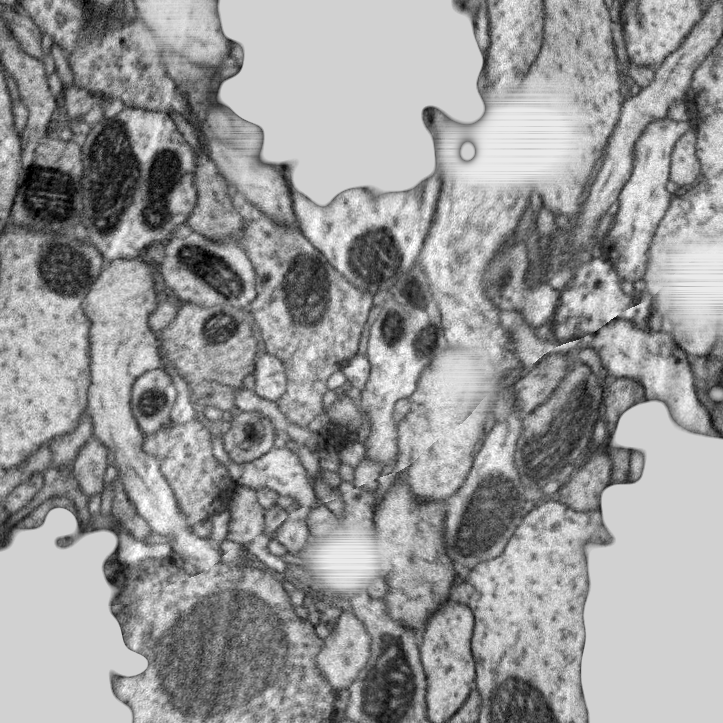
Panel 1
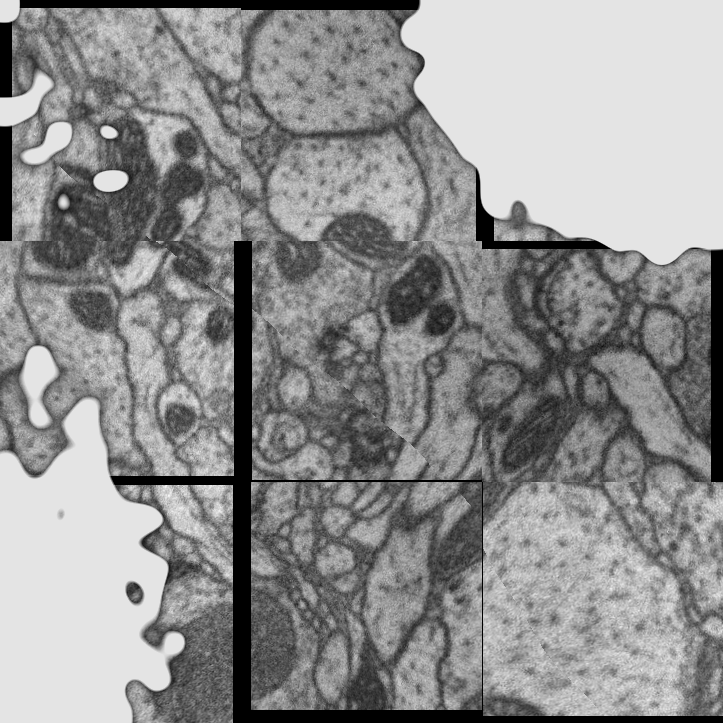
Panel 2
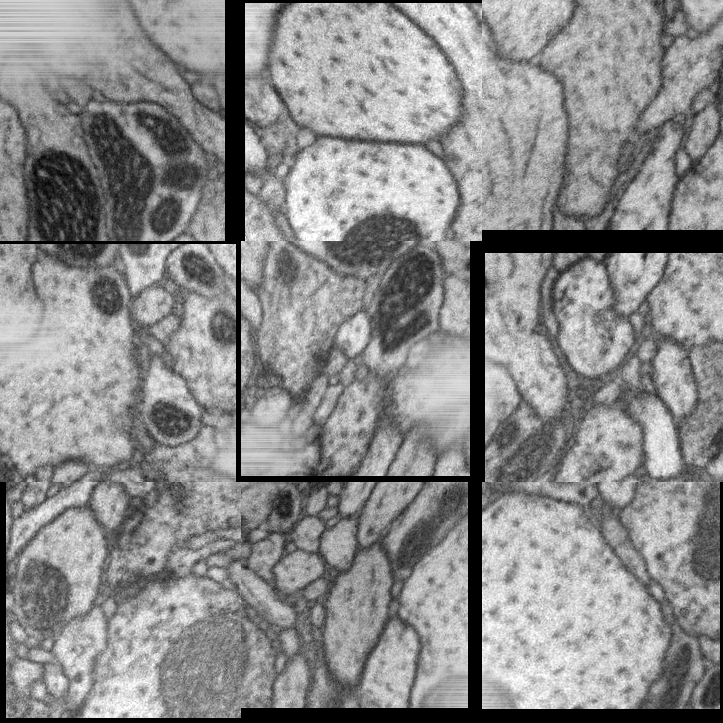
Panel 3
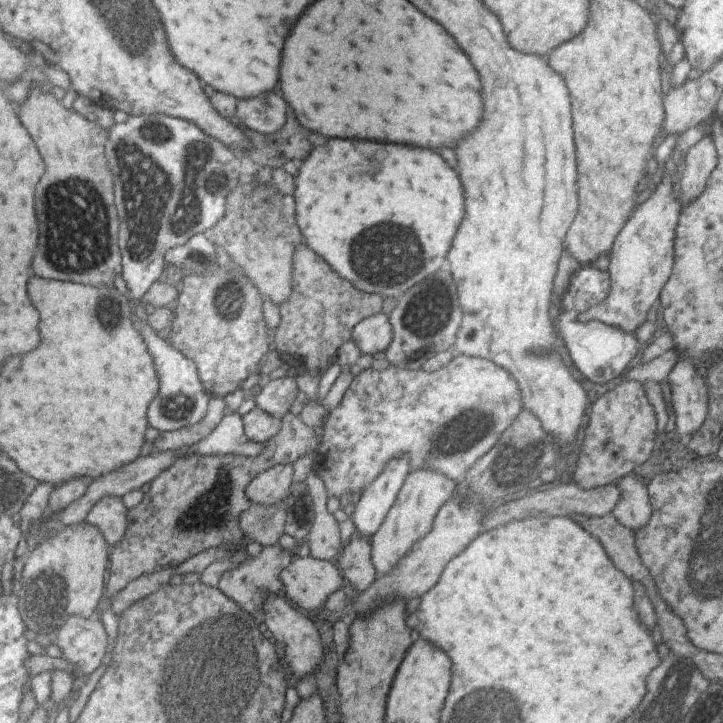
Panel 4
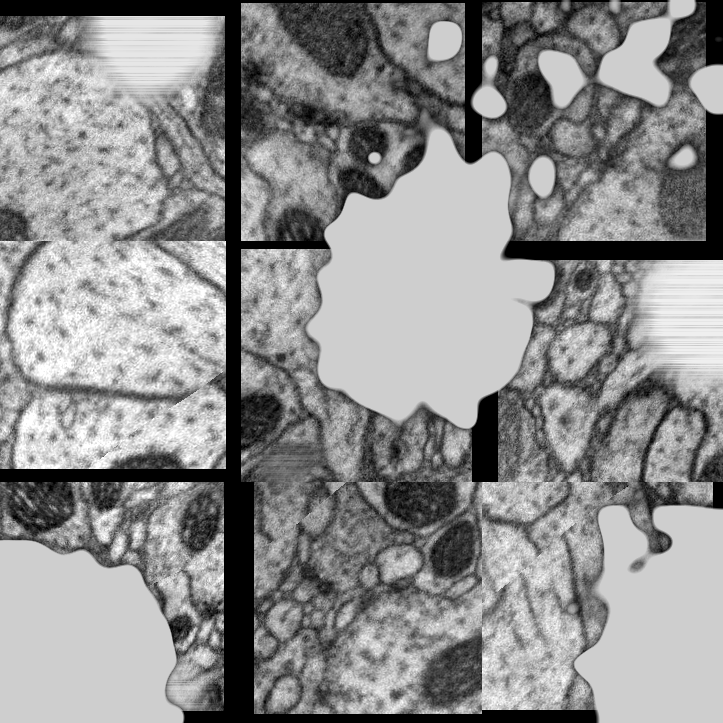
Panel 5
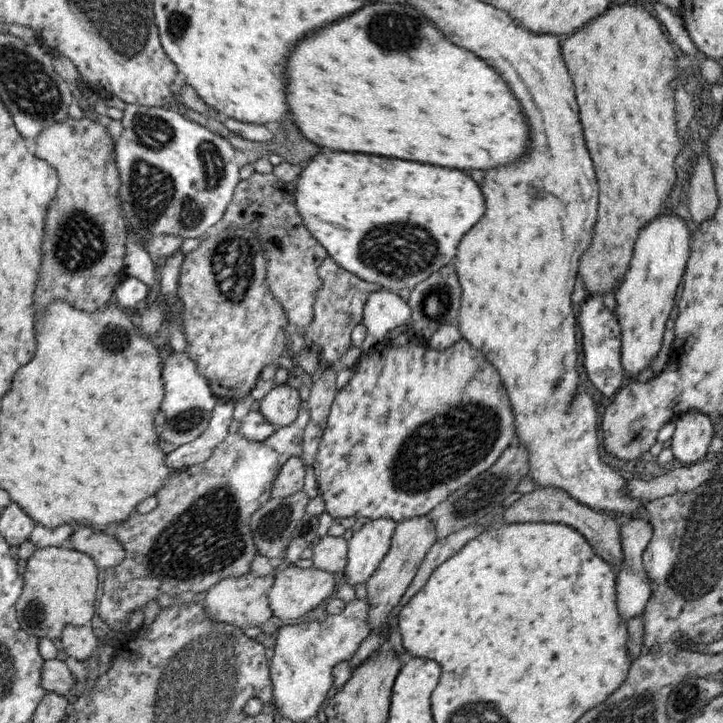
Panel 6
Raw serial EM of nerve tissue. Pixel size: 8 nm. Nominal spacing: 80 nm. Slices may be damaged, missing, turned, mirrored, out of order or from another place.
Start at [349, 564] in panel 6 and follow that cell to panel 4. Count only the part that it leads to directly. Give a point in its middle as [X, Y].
[381, 493]

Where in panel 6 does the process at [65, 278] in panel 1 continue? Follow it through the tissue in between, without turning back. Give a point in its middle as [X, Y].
[70, 448]

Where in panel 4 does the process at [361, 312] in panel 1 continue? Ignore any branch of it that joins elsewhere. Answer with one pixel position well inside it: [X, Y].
[322, 309]

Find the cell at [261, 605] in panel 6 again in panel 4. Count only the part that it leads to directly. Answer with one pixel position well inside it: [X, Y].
[247, 586]

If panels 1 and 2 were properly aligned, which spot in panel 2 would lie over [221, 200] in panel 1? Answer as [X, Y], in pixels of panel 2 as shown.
[222, 202]

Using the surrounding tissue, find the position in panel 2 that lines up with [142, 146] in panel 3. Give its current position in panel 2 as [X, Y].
[161, 158]

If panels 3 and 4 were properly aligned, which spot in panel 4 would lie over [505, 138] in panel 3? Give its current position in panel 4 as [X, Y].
[509, 149]

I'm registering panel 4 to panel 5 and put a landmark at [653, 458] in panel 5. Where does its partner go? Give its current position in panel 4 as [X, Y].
[399, 701]

